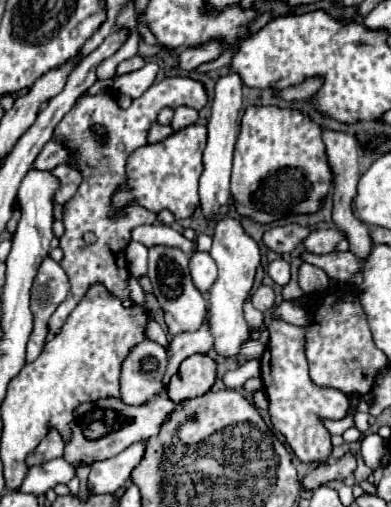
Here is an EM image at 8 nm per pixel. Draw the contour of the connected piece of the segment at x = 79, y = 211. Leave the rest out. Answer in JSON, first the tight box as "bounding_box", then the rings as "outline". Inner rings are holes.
{"bounding_box":[49,76,207,334],"outline":[[[171,76],[153,84],[143,96],[135,98],[127,110],[123,110],[117,104],[117,96],[113,92],[83,94],[75,102],[75,106],[63,116],[63,120],[57,124],[53,132],[53,140],[61,140],[61,144],[65,144],[69,152],[73,152],[73,160],[69,162],[69,166],[81,172],[83,182],[75,192],[75,196],[63,206],[65,234],[61,236],[63,260],[59,264],[67,272],[71,288],[67,298],[59,304],[59,308],[49,320],[51,334],[57,334],[63,328],[71,310],[81,302],[81,298],[93,284],[103,284],[105,288],[109,288],[109,292],[113,292],[113,296],[117,296],[121,304],[125,304],[125,308],[133,306],[133,300],[127,288],[129,270],[127,270],[125,250],[131,242],[131,230],[139,225],[153,224],[157,220],[157,214],[137,206],[133,201],[123,209],[121,218],[113,220],[111,196],[125,182],[125,162],[129,154],[147,144],[147,132],[163,108],[189,106],[189,108],[201,110],[205,104],[207,104],[207,92],[199,80],[185,78],[185,76]],[[97,124],[103,126],[105,136],[93,130],[93,126]],[[85,232],[93,232],[97,236],[97,242],[87,246],[81,240]]]}

